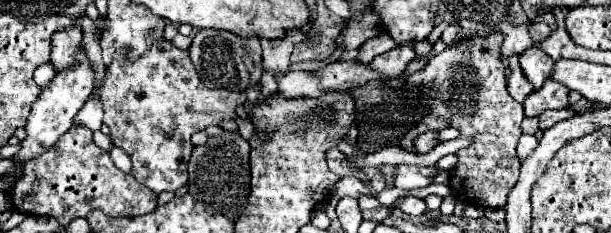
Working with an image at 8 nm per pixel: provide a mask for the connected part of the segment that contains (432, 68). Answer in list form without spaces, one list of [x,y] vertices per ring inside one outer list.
[[[491,32],[489,38],[473,36],[473,38],[459,40],[453,46],[447,46],[443,52],[439,52],[423,70],[411,74],[405,80],[409,88],[419,88],[423,94],[431,96],[427,100],[431,114],[449,120],[451,126],[461,130],[461,136],[475,138],[475,142],[469,148],[457,152],[459,162],[453,170],[449,184],[459,200],[463,200],[465,204],[475,204],[483,208],[503,208],[505,206],[507,194],[519,180],[519,168],[521,168],[521,160],[515,152],[515,146],[521,136],[521,120],[525,118],[525,114],[523,114],[523,106],[515,102],[507,92],[505,68],[501,64],[501,44],[503,44],[501,32]]]

